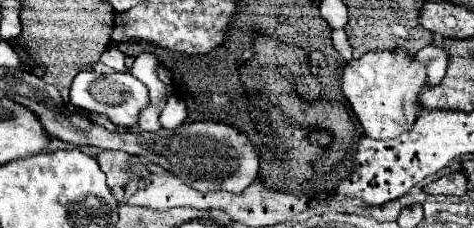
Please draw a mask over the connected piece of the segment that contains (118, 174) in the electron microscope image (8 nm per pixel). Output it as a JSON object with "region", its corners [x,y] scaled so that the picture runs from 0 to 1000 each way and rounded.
{"region":[[[213,662],[205,680],[205,715],[226,768],[226,811],[230,820],[264,820],[276,776],[297,776],[306,785],[306,715],[293,689],[281,689],[259,662]]]}

